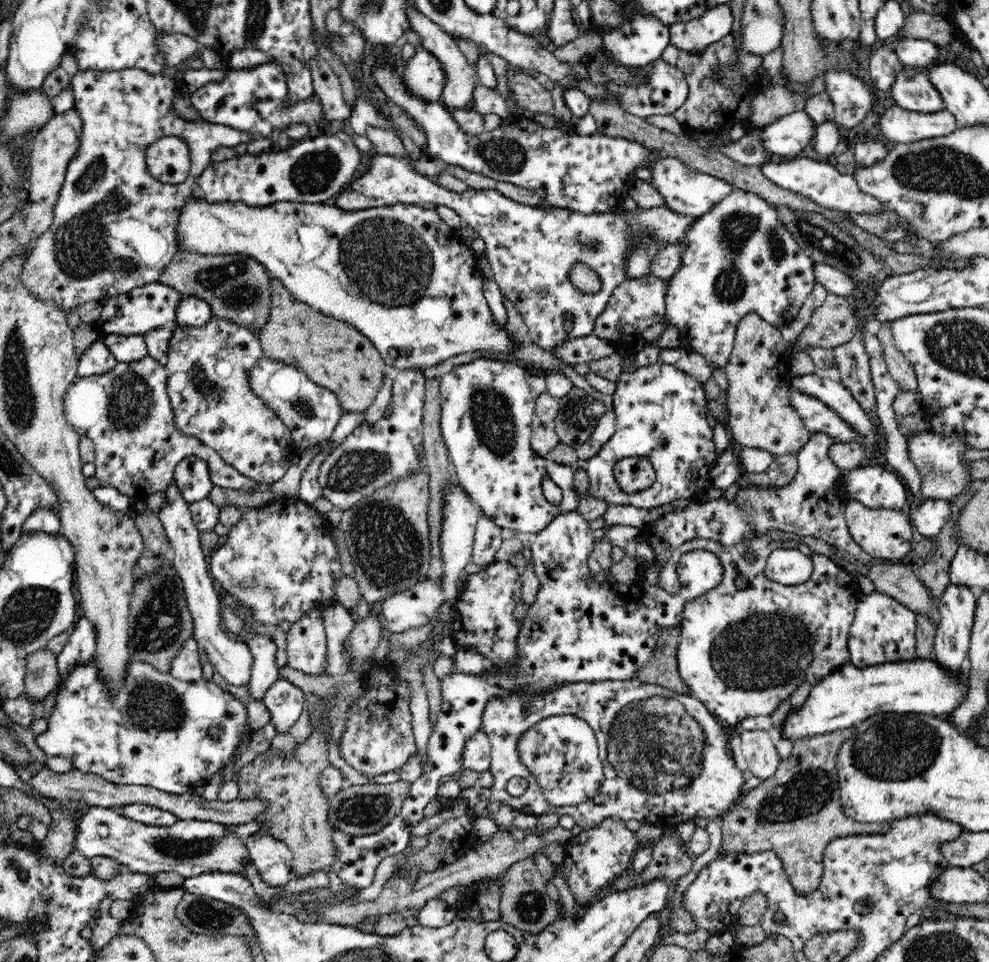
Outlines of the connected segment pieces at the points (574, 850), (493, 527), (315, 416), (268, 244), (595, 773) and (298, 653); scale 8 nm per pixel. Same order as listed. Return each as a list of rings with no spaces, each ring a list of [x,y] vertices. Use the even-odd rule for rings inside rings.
[[[606,817],[599,825],[582,830],[565,845],[568,857],[560,864],[563,876],[574,894],[575,904],[587,906],[601,895],[599,892],[618,876],[630,869],[632,856],[640,847],[636,833],[628,830],[623,820]]]
[[[481,514],[474,532],[472,544],[472,561],[476,565],[488,566],[494,562],[495,554],[506,536],[491,516]]]
[[[263,357],[256,366],[248,370],[248,383],[252,393],[258,395],[290,429],[292,440],[301,449],[310,449],[318,442],[328,440],[344,413],[336,393],[312,382],[304,370],[267,357]]]
[[[191,196],[180,211],[176,238],[181,251],[190,251],[207,256],[244,254],[258,261],[267,270],[270,278],[280,280],[283,283],[283,286],[292,294],[293,298],[301,300],[309,307],[324,313],[324,315],[344,321],[358,329],[360,333],[364,334],[364,337],[372,342],[387,367],[394,367],[397,370],[414,369],[424,371],[426,368],[440,364],[450,357],[478,350],[514,355],[514,345],[508,339],[508,331],[506,328],[499,328],[495,323],[490,307],[484,297],[483,282],[485,277],[478,266],[479,264],[476,264],[478,254],[461,241],[456,228],[447,226],[440,219],[435,207],[398,203],[371,209],[347,211],[338,208],[332,202],[284,201],[273,202],[266,206],[248,206],[242,202],[208,203]]]
[[[566,714],[548,716],[520,739],[521,762],[537,779],[540,789],[554,806],[572,806],[586,802],[598,793],[606,778],[594,730],[580,718]]]
[[[312,608],[308,614],[292,622],[286,633],[286,665],[304,674],[320,676],[326,666],[327,634],[322,608]]]

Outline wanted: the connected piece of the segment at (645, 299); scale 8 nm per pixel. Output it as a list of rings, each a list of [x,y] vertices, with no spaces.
[[[642,276],[642,280],[626,280],[613,292],[604,312],[599,314],[593,326],[593,333],[606,339],[622,358],[632,354],[636,343],[642,340],[640,333],[651,324],[662,322],[665,316],[665,298],[668,281],[654,276]]]

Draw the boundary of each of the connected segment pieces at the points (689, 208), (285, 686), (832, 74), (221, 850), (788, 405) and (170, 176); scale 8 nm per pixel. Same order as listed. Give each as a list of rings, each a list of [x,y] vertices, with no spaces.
[[[658,157],[647,168],[652,178],[649,183],[660,196],[664,197],[665,206],[675,210],[676,213],[690,217],[700,217],[724,197],[727,197],[735,188],[726,180],[697,172],[690,172],[681,159],[672,157]]]
[[[278,679],[266,690],[262,700],[270,711],[270,724],[274,725],[275,733],[288,733],[304,710],[305,694],[298,686],[286,679]]]
[[[828,70],[825,78],[826,93],[834,105],[834,120],[839,126],[854,129],[874,110],[877,97],[866,82],[848,72]]]
[[[86,807],[79,810],[75,849],[86,858],[112,857],[132,873],[155,874],[177,872],[185,879],[208,871],[246,872],[244,864],[252,863],[245,842],[217,822],[178,819],[170,826],[152,826],[136,822],[111,808]]]
[[[750,313],[738,323],[734,347],[729,356],[729,362],[724,367],[729,387],[726,400],[726,426],[734,444],[742,447],[766,450],[772,455],[788,453],[798,454],[799,450],[810,440],[811,432],[806,428],[802,417],[792,405],[790,397],[790,380],[788,358],[790,347],[784,341],[777,326],[763,321],[757,314]]]
[[[177,137],[160,138],[145,153],[150,174],[168,184],[180,184],[188,178],[190,153],[184,142]]]

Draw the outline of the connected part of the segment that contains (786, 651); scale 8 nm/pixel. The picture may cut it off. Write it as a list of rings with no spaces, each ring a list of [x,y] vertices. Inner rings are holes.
[[[768,535],[747,540],[732,546],[724,546],[719,542],[694,538],[680,544],[670,554],[662,572],[658,574],[659,586],[668,594],[678,594],[682,584],[676,573],[676,566],[682,554],[692,550],[708,550],[713,552],[722,563],[723,581],[704,595],[685,602],[682,609],[681,639],[677,648],[677,667],[684,684],[690,689],[689,696],[700,700],[708,713],[728,726],[739,727],[747,716],[772,716],[781,702],[790,698],[794,690],[804,681],[810,688],[818,684],[835,669],[850,663],[850,653],[847,645],[849,628],[855,617],[855,610],[864,596],[855,577],[842,567],[836,565],[825,555],[814,553],[802,541],[771,539]],[[777,548],[798,549],[810,557],[813,572],[810,580],[796,587],[786,587],[765,577],[763,570],[769,554]],[[744,552],[755,552],[756,560],[748,561]],[[736,576],[746,576],[748,586],[736,587]]]

